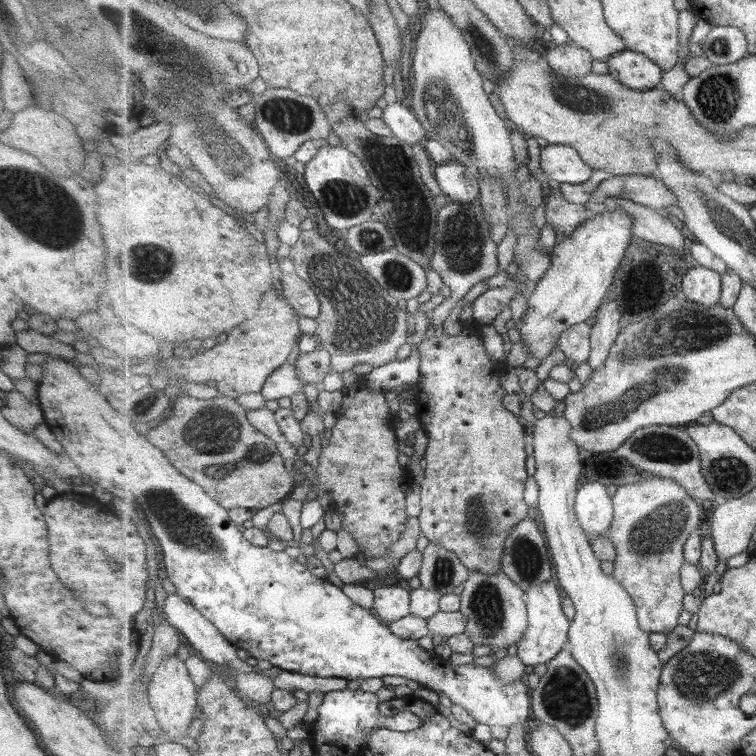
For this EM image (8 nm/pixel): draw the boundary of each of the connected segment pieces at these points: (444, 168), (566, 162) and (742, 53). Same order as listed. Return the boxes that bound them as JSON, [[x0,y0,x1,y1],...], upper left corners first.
[[432,160,481,202],[540,145,593,184],[701,25,750,65]]

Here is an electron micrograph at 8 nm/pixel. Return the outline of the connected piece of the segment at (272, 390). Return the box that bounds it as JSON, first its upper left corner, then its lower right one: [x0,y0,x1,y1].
[261,364,305,401]

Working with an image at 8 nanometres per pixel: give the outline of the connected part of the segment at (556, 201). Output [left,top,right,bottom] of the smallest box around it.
[545,189,594,237]

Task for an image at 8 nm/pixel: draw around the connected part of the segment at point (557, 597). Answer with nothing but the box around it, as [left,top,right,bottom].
[517,580,572,666]

